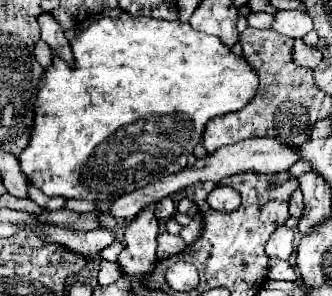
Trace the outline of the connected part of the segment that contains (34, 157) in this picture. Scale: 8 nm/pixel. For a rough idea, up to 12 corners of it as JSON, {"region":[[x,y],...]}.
{"region":[[102,17],[54,57],[18,161],[46,195],[178,173],[254,67]]}

